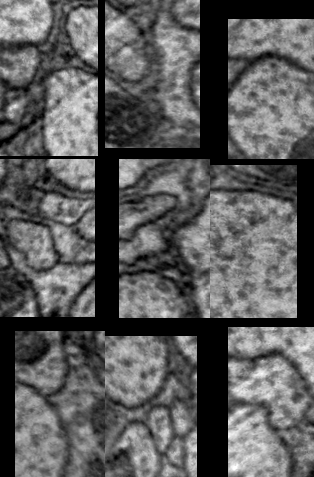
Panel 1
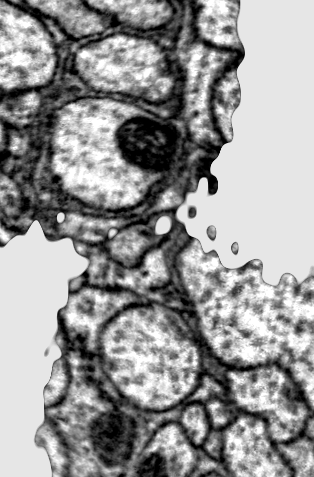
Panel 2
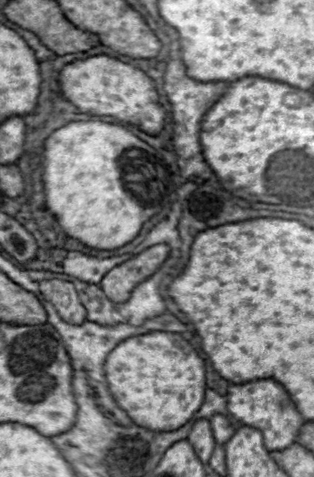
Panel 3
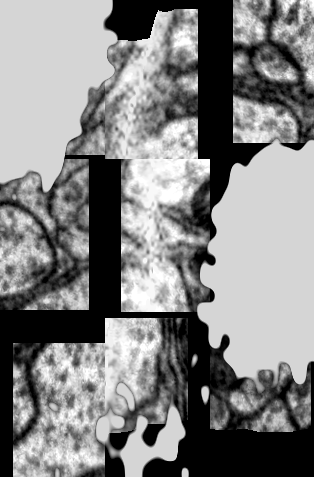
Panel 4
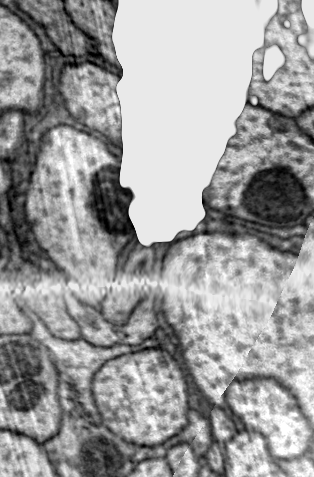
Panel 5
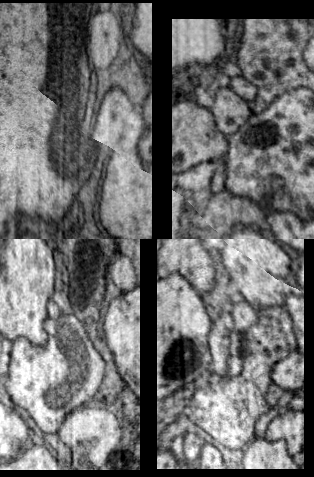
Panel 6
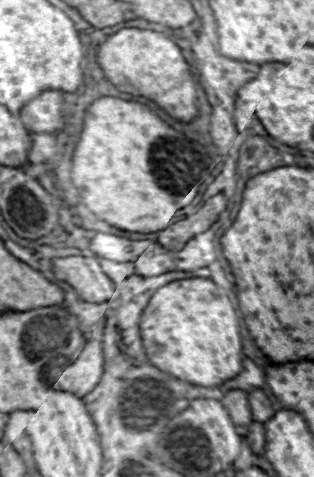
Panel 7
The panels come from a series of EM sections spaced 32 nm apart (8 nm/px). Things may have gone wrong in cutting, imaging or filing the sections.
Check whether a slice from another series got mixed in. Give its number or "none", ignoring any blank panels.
6

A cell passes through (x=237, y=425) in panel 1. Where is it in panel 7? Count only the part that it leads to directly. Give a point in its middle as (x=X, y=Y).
(x=312, y=472)

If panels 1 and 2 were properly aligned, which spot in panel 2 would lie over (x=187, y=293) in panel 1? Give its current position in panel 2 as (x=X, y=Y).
(x=190, y=321)

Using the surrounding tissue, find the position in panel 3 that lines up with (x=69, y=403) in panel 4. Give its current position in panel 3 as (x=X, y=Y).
(x=269, y=347)

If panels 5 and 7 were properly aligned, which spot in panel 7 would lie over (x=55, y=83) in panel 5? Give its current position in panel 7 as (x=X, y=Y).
(x=91, y=57)

